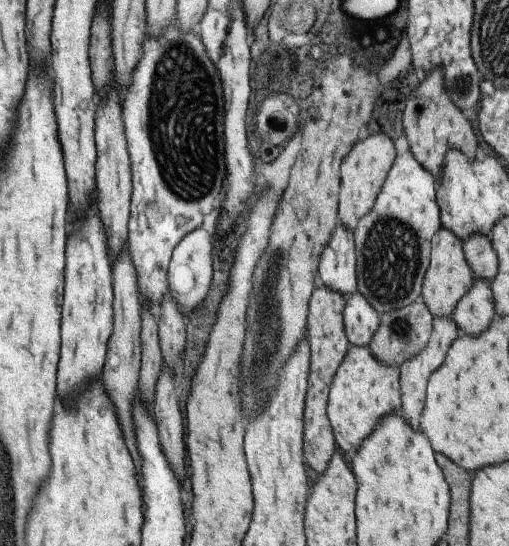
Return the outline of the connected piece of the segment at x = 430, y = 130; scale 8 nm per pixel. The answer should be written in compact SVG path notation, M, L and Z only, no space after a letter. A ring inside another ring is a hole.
M434 68L425 75L424 80L406 100L402 116L402 132L406 136L409 152L418 165L421 165L436 181L441 177L447 150L458 150L470 160L474 160L479 154L474 131L467 115L462 113L446 95L441 69Z

